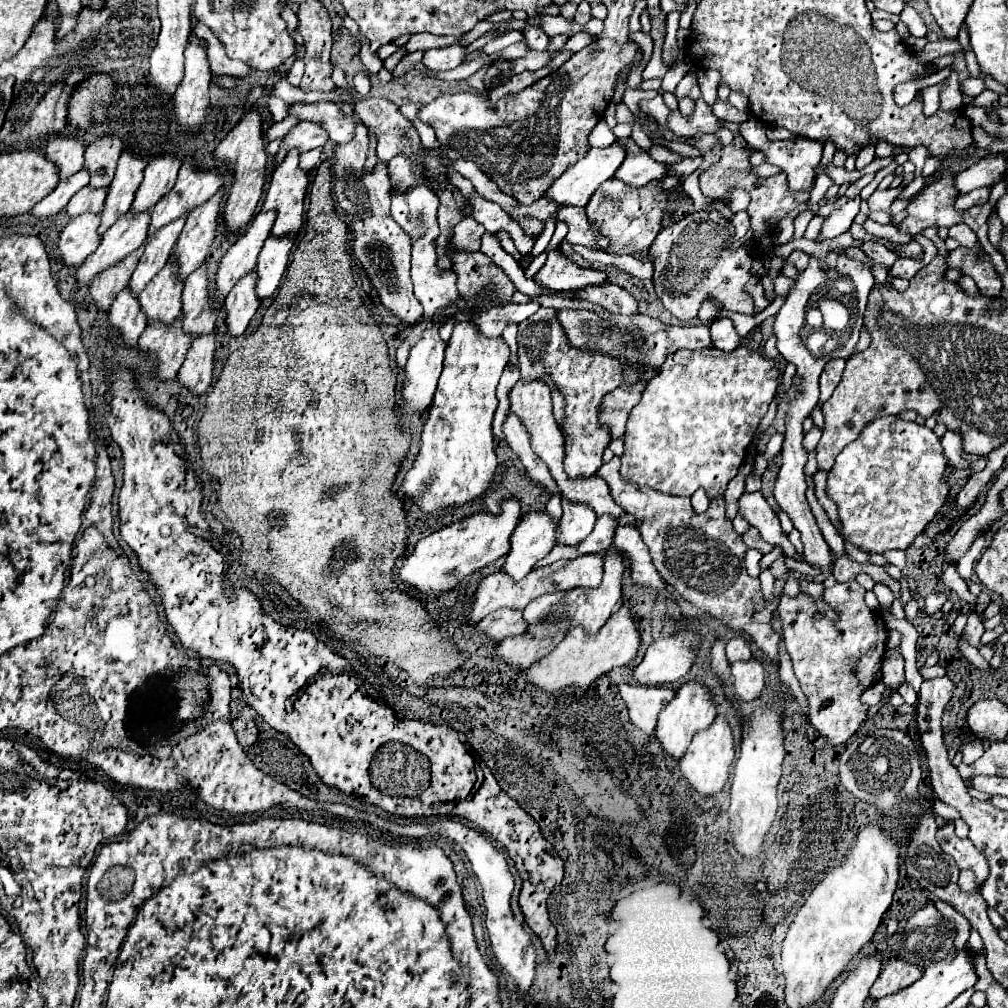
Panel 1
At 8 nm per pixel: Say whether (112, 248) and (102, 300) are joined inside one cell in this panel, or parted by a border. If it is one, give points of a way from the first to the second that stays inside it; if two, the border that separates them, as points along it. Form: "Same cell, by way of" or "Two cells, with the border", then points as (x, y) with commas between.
Two cells, with the border (88, 286), (100, 274), (104, 274), (106, 270), (117, 266), (117, 263), (126, 259), (127, 255), (133, 254), (133, 251), (136, 251), (144, 244)

